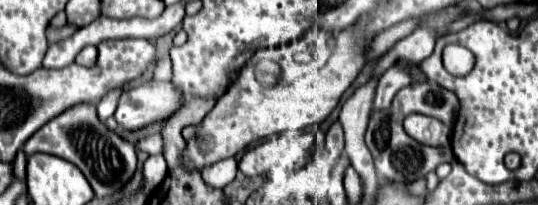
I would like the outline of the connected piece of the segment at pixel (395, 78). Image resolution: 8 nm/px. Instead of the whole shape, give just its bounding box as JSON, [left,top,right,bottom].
[374,68,412,110]

